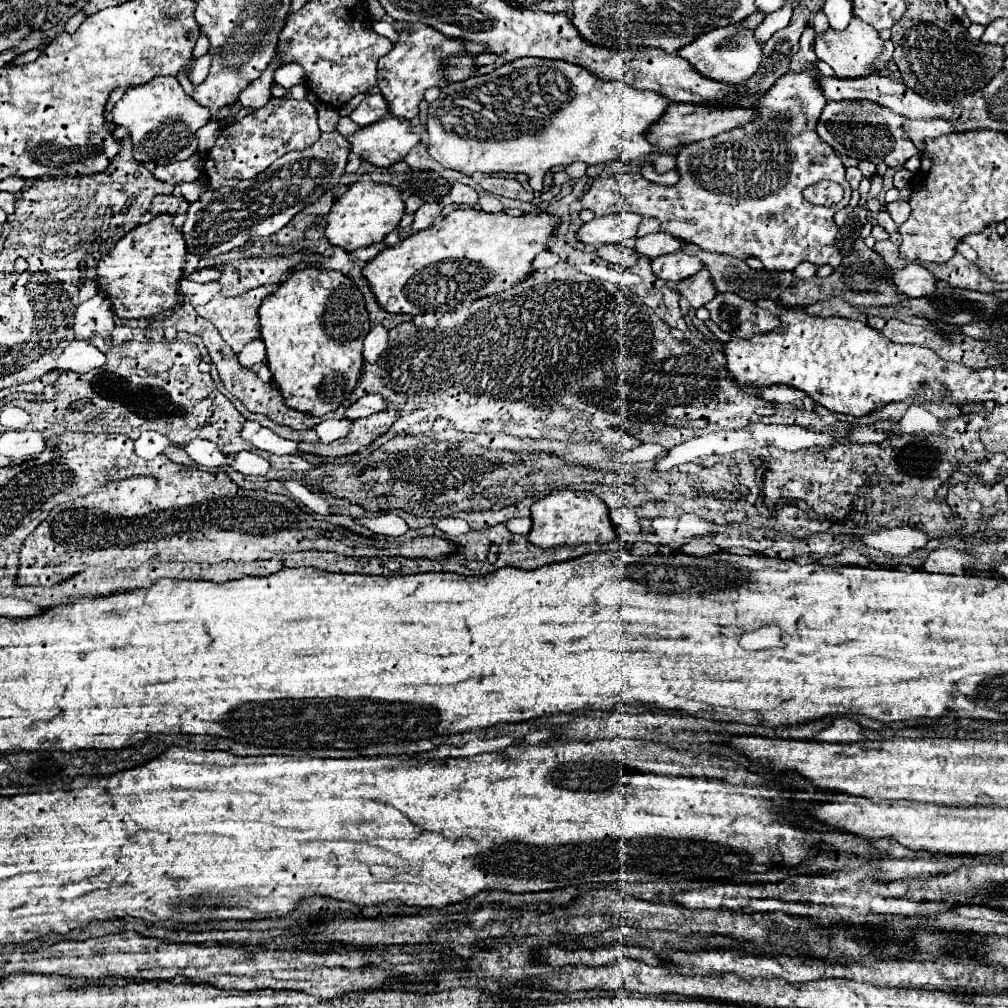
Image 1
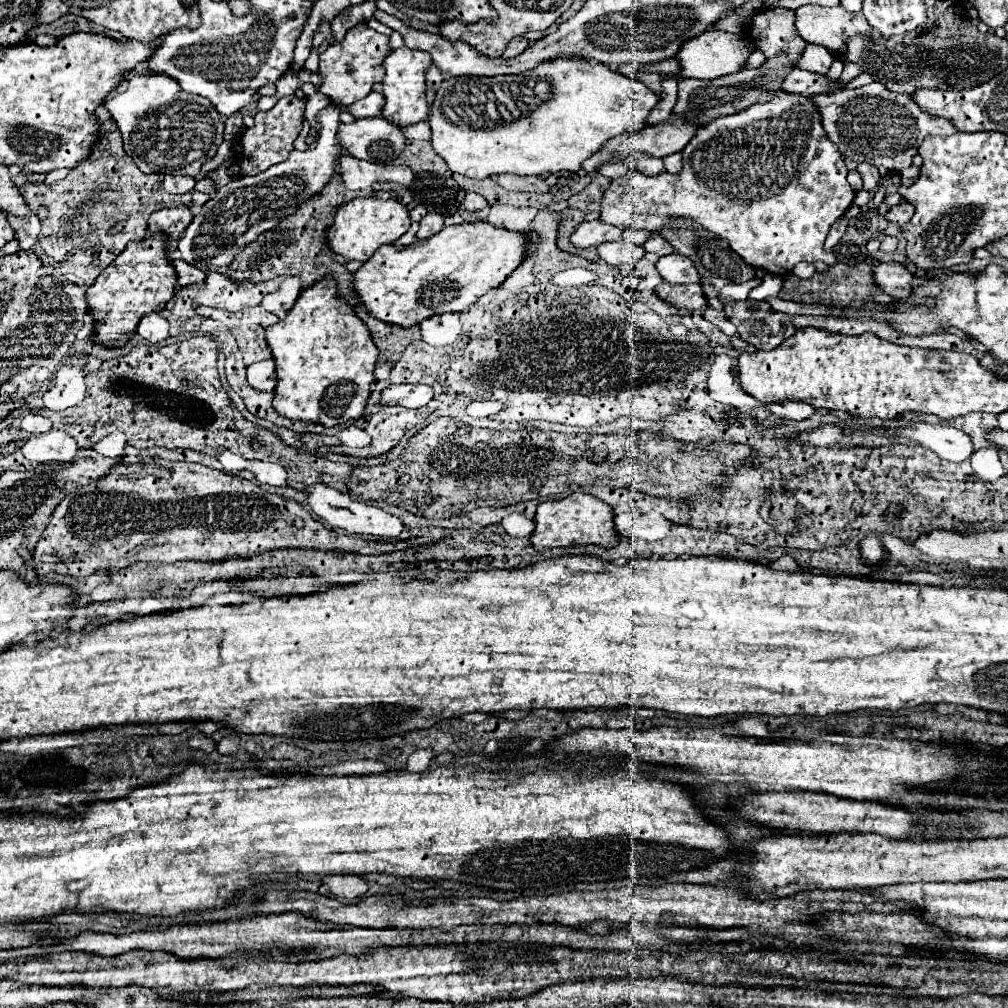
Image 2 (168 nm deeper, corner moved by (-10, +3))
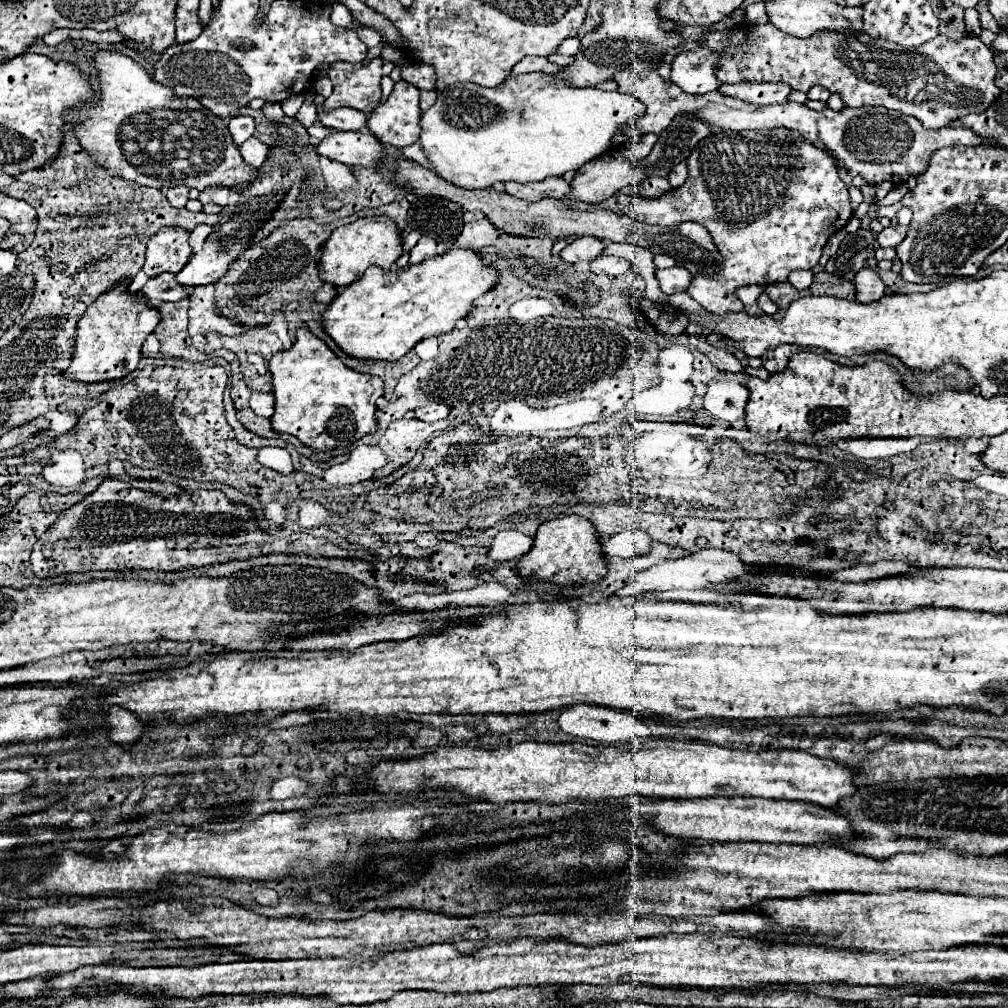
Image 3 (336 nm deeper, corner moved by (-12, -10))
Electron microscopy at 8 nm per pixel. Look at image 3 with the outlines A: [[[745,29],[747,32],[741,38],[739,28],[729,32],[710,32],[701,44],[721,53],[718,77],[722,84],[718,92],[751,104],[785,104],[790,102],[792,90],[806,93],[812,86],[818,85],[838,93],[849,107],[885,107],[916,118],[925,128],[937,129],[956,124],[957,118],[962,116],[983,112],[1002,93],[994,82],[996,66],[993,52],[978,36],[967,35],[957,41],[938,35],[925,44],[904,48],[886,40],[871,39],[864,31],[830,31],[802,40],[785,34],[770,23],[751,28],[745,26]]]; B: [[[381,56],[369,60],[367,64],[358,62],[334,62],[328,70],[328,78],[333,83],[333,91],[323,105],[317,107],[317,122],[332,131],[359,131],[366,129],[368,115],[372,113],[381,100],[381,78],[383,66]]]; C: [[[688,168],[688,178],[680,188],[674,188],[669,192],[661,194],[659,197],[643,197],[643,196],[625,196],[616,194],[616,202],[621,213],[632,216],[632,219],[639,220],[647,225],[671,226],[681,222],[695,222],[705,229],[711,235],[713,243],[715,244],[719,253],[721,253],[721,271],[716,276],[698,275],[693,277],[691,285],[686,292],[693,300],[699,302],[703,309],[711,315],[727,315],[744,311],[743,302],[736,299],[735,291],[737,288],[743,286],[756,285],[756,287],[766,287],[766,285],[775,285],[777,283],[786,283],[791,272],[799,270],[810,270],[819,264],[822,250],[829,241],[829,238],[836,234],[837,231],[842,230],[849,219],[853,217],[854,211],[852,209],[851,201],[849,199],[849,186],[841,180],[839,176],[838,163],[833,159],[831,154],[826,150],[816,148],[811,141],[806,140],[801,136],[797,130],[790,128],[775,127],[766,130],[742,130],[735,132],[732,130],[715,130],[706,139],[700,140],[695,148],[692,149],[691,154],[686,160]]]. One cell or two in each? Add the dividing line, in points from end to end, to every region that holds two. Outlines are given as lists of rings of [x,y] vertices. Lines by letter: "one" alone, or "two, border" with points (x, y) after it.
A: two, border (722, 83), (736, 83), (743, 80), (755, 82), (783, 81), (792, 89)
B: two, border (322, 105), (321, 107), (324, 110), (348, 106), (368, 114)
C: one

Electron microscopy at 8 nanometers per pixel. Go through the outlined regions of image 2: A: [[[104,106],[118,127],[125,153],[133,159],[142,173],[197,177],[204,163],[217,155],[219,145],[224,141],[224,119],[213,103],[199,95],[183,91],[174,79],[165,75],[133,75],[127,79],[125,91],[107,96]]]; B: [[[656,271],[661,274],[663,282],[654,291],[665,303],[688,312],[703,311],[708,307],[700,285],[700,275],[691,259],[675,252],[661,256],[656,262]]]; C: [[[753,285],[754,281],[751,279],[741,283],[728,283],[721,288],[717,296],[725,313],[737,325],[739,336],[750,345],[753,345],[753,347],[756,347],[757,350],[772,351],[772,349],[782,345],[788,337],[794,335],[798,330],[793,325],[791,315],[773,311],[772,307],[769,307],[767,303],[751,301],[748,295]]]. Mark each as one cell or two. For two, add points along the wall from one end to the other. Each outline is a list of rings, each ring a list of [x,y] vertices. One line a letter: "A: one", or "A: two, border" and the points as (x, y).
A: one
B: two, border (663, 280), (672, 284), (699, 283)
C: two, border (748, 298), (724, 302), (721, 305)

